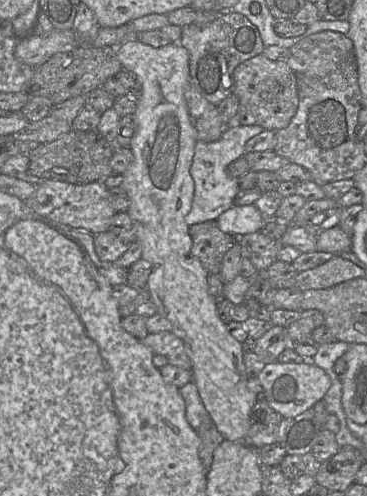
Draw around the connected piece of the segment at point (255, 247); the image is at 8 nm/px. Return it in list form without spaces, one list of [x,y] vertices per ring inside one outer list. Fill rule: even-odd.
[[[260,231],[240,236],[238,243],[242,257],[247,257],[257,270],[267,270],[277,260],[281,247],[279,240],[271,239]]]

